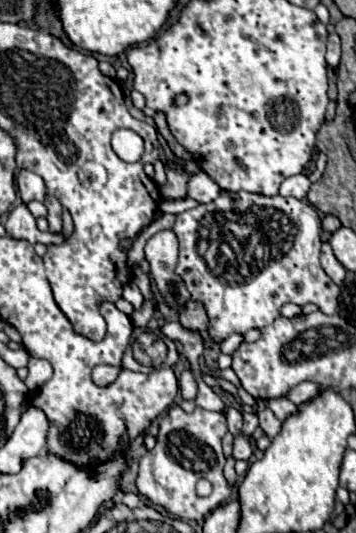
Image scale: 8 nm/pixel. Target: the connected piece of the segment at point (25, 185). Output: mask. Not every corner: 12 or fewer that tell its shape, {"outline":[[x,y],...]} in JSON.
{"outline":[[29,170],[19,172],[17,186],[23,202],[43,200],[43,178]]}

